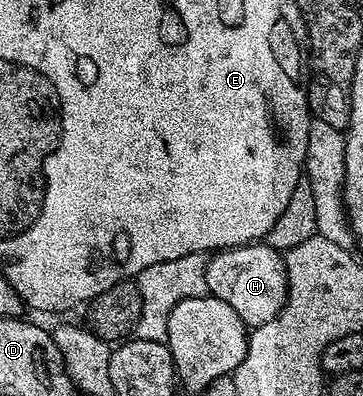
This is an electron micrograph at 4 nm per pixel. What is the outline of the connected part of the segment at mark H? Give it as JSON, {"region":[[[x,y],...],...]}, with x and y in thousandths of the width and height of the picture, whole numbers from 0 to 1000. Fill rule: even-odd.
{"region":[[[733,611],[678,614],[669,624],[595,636],[567,674],[570,735],[642,775],[683,828],[730,821],[774,790],[791,755],[791,669],[782,646]]]}

